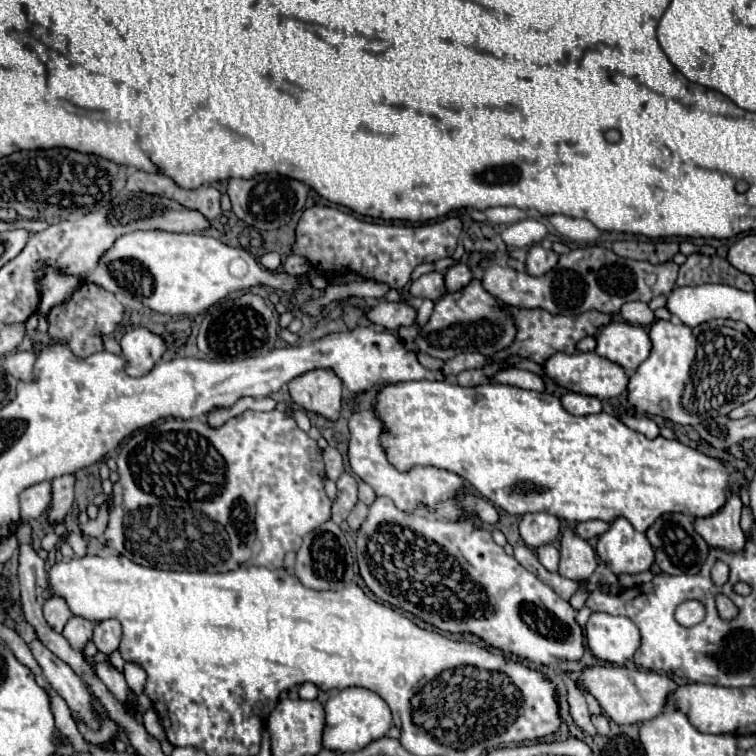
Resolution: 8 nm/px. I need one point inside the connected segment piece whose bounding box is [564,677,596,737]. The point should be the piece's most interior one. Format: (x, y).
(576, 702)

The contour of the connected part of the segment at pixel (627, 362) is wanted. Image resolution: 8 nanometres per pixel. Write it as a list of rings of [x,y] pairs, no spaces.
[[[612,321],[598,333],[594,353],[618,363],[622,369],[626,369],[628,375],[632,375],[650,355],[650,347],[652,345],[644,327]]]

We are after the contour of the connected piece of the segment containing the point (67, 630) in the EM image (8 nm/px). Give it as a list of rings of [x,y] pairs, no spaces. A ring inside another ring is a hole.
[[[72,617],[66,623],[62,635],[68,639],[68,643],[72,645],[72,649],[80,651],[92,639],[92,631],[94,631],[94,623],[92,621],[88,621],[84,617]]]

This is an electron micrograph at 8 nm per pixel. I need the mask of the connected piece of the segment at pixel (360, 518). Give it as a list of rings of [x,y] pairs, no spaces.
[[[358,503],[358,505],[352,509],[350,517],[348,517],[348,525],[350,525],[350,529],[358,531],[358,529],[360,529],[360,525],[364,523],[366,515],[368,515],[368,507],[366,507],[364,503]]]

